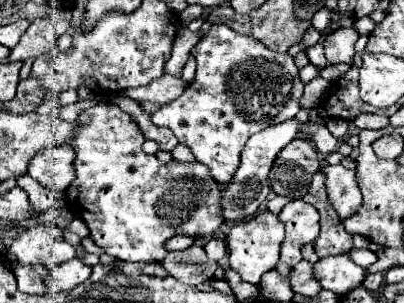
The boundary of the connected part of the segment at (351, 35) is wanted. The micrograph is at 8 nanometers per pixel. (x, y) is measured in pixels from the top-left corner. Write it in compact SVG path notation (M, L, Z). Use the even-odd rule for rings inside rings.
M350 26L350 28L340 28L340 30L332 32L332 34L324 40L326 60L328 60L330 64L352 62L356 40L358 40L358 32L356 32L352 26Z

